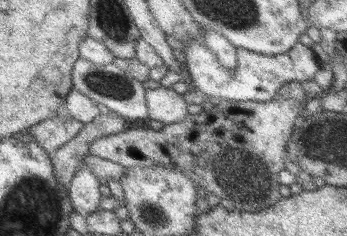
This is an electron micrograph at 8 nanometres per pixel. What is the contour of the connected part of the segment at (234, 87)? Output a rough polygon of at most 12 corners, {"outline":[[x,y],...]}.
{"outline":[[202,35],[187,46],[189,88],[230,102],[271,101],[311,81],[320,60],[297,42],[281,55],[236,48],[230,71]]}

